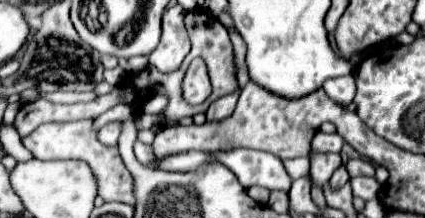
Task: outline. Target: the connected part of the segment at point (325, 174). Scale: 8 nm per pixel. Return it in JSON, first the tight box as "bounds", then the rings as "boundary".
{"bounds":[310,155,342,185],"boundary":[[[310,155],[310,161],[312,161],[310,177],[316,181],[316,185],[326,183],[342,163],[340,155]]]}

